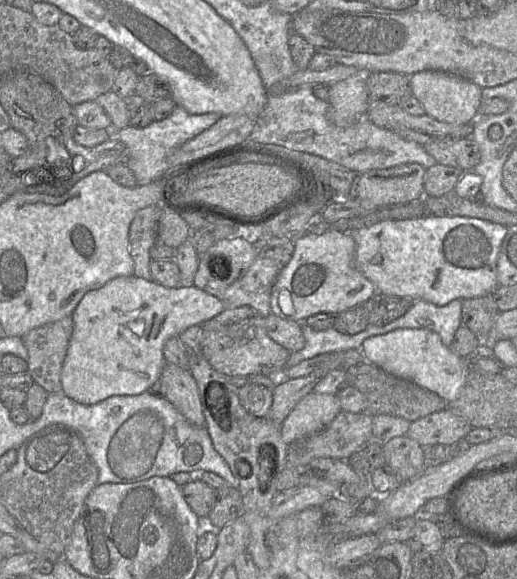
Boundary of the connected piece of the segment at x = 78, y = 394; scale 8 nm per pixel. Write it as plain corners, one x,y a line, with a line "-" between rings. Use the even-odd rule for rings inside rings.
134,275
113,278
102,287
85,293
72,314
73,331
61,371
61,385
63,393
80,404
92,405
114,395
138,395
149,391
149,389
158,382
162,369
166,364
163,356
163,347
165,342
170,337
178,336
190,326
201,325
203,322
220,314
223,310
225,310
225,306
219,298
195,286
167,288
154,280
148,281

